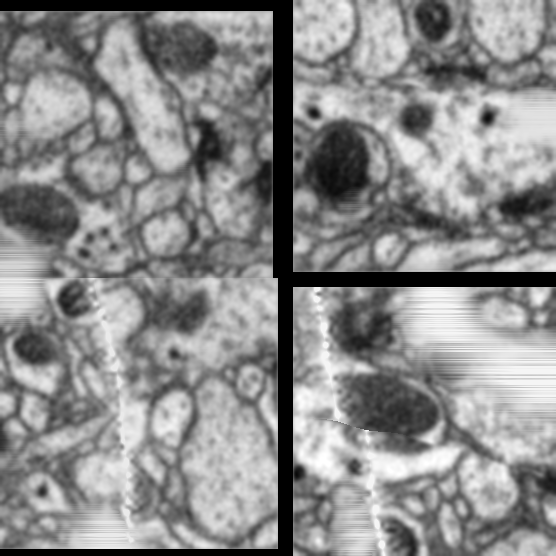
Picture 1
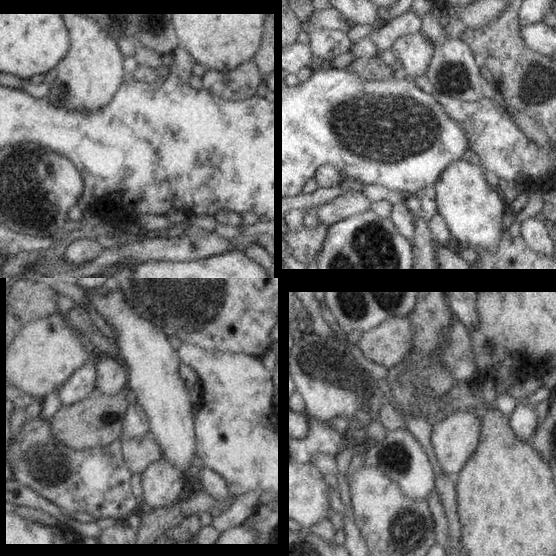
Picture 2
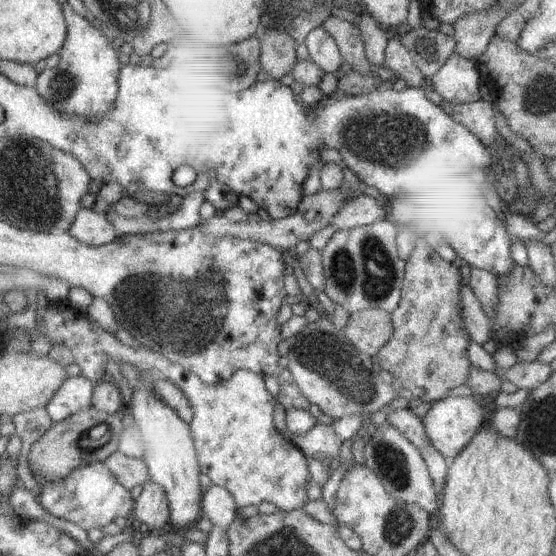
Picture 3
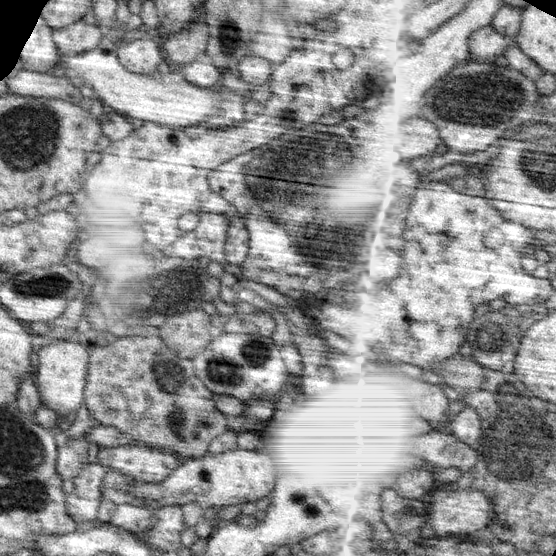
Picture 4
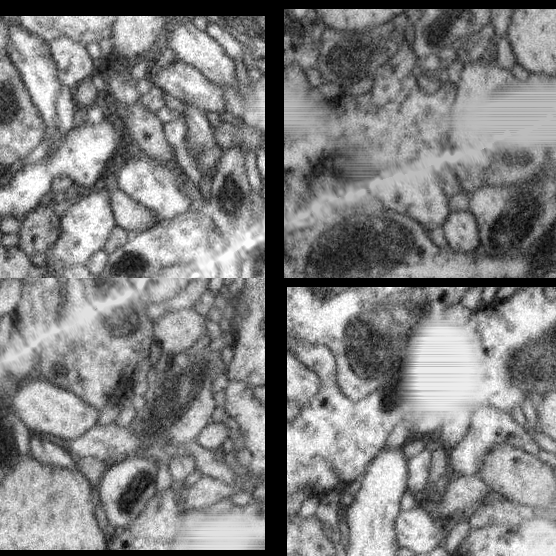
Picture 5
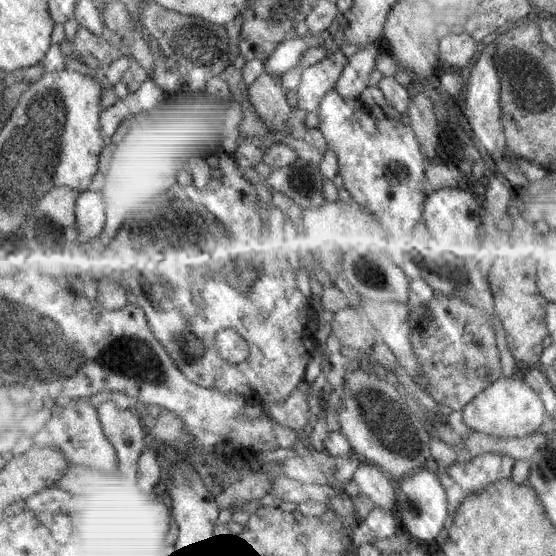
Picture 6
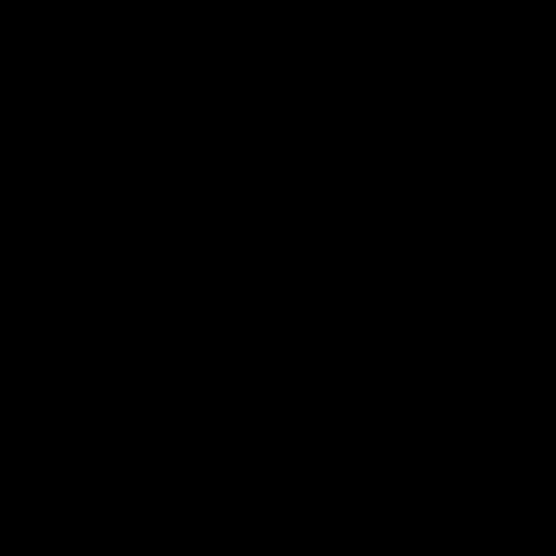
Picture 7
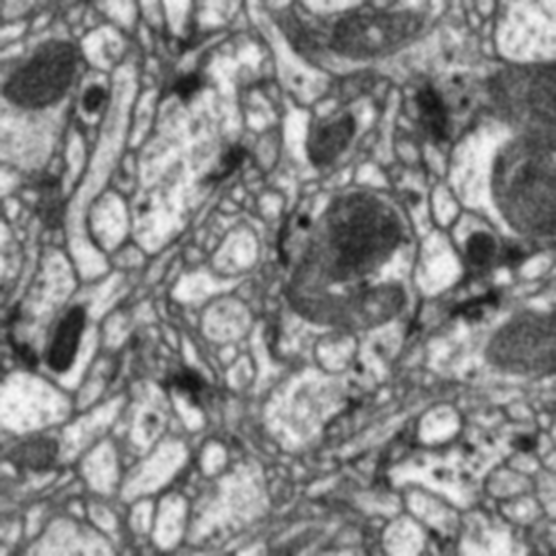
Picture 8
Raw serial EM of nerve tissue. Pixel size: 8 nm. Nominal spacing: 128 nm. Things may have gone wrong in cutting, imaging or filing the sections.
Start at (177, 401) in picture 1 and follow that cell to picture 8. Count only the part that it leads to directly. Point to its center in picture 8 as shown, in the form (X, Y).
(21, 401)

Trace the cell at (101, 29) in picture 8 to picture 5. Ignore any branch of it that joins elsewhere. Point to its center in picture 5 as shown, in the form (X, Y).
(74, 63)

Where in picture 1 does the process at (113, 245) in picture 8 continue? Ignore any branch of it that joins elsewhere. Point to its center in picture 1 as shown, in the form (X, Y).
(486, 481)

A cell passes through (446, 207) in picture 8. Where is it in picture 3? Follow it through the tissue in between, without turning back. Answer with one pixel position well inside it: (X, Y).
(93, 229)

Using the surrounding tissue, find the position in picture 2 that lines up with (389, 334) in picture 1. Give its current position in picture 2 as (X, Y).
(392, 49)

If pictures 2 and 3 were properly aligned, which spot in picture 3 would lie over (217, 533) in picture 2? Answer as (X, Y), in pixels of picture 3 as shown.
(211, 546)

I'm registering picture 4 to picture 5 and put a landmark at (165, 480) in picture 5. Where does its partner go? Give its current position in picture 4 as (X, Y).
(52, 262)

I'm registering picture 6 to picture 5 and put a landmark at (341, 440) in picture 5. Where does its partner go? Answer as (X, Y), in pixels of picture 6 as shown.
(225, 428)

